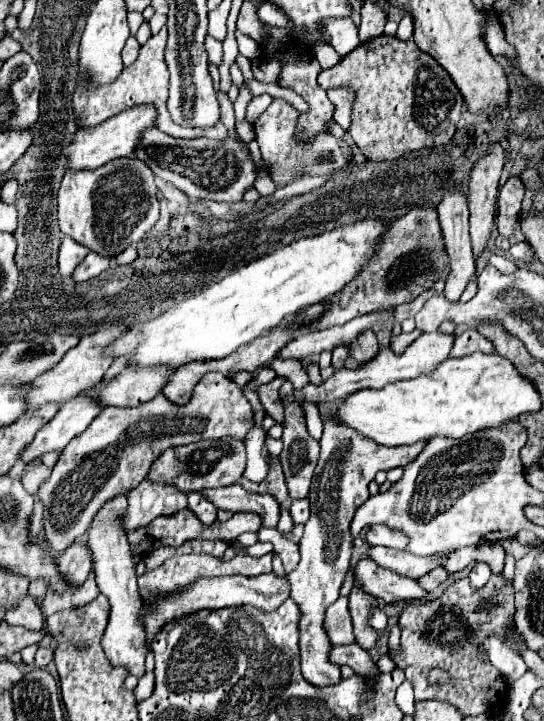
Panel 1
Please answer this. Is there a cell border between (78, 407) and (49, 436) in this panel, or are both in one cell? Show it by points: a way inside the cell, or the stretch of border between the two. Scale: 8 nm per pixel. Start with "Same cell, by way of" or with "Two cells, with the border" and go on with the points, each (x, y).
Same cell, by way of (59, 422)

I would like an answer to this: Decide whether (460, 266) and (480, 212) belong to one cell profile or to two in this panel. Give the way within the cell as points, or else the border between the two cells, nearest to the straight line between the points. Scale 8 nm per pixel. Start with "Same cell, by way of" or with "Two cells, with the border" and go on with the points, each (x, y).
Two cells, with the border (467, 197), (468, 207), (470, 210), (470, 237), (472, 240), (472, 249), (474, 252), (474, 257), (476, 259)

